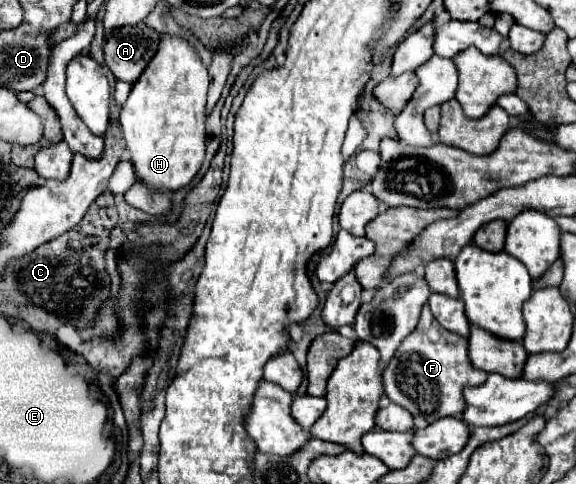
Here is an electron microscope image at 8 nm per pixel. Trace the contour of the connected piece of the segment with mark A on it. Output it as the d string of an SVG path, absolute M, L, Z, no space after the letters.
M147 24L121 26L105 36L105 64L117 80L133 84L141 70L155 56L159 34Z

